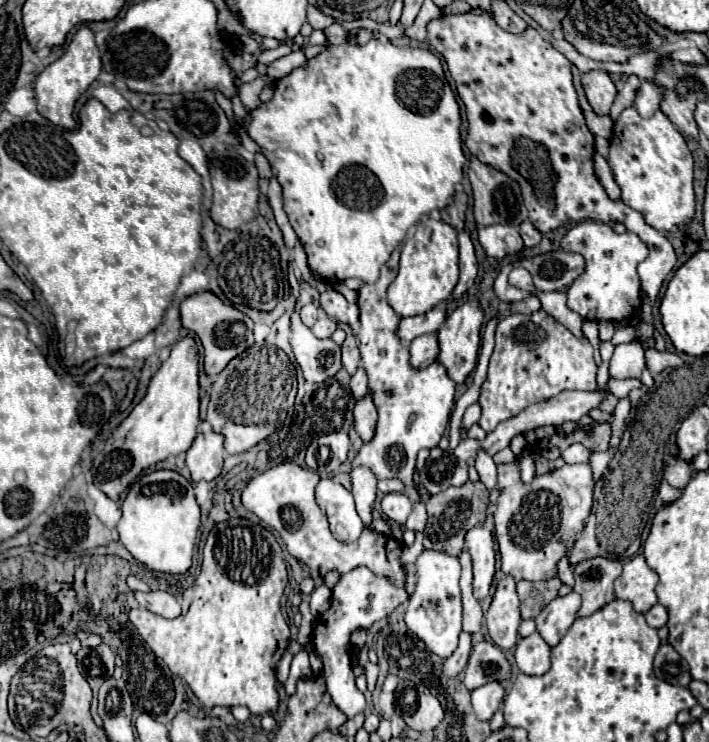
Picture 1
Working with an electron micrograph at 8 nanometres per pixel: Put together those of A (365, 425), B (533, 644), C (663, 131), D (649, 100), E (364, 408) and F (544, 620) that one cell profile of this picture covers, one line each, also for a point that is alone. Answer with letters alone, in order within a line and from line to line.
A E
B
C
D
F

